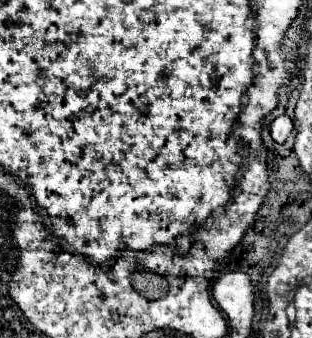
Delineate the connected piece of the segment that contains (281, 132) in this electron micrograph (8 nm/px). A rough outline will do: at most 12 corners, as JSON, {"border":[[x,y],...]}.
{"border":[[278,116],[270,124],[270,134],[284,144],[292,132],[292,120]]}

